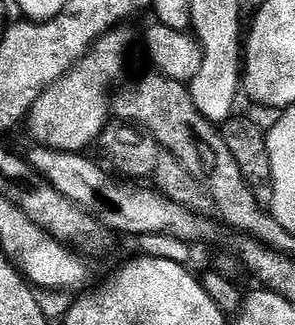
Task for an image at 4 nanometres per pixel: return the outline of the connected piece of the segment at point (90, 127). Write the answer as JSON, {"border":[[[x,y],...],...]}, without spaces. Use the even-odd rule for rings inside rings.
{"border":[[[119,27],[105,33],[95,43],[94,48],[74,66],[69,69],[64,77],[50,89],[36,99],[34,108],[30,110],[28,126],[34,132],[34,141],[39,145],[49,145],[52,149],[66,149],[70,153],[81,153],[88,149],[88,145],[101,138],[102,130],[107,128],[112,117],[112,88],[110,81],[114,81],[122,73],[122,60],[126,57],[126,33],[125,28]]]}

